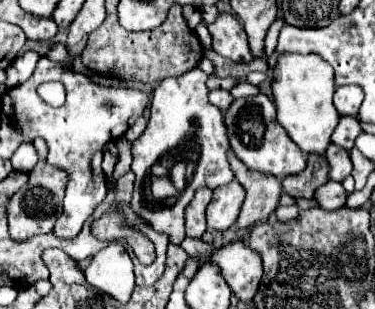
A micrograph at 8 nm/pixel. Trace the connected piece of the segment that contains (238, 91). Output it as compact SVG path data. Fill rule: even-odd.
M238 82L236 88L230 90L230 92L232 92L236 98L242 98L242 96L254 96L254 94L258 94L258 88L252 86L250 82Z

